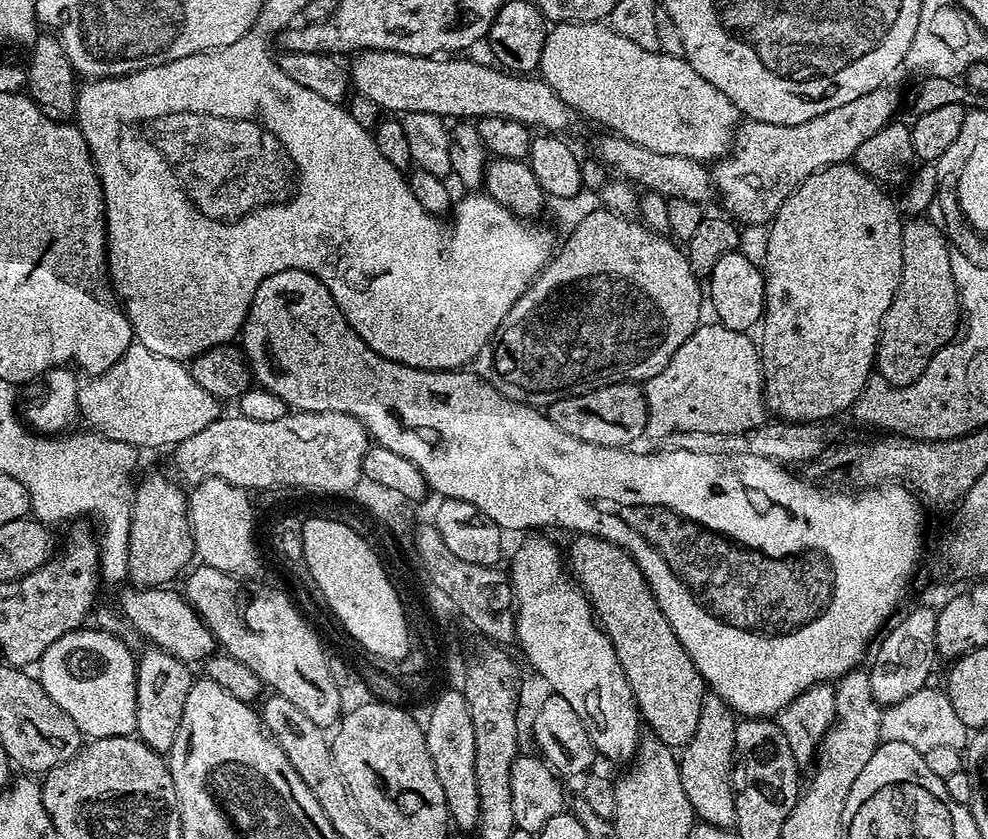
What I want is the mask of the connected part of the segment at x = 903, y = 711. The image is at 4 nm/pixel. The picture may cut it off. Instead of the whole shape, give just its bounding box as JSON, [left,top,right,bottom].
[880,686,970,753]

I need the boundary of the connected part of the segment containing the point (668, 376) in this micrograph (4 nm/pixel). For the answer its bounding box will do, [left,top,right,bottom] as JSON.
[644,322,766,438]

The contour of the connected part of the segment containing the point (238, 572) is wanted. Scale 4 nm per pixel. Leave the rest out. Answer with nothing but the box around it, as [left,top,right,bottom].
[186,476,260,577]

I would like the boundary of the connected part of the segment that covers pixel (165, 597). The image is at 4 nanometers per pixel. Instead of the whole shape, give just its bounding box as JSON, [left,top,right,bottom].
[119,586,217,662]

